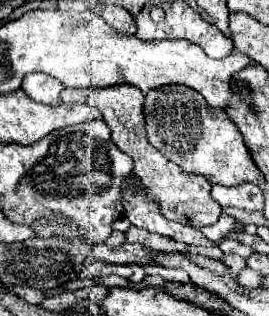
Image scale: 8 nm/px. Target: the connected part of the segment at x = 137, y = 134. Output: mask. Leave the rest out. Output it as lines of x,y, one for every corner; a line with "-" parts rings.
111,86
105,90
85,90
85,88
65,88
61,92
61,100
65,104
89,104
95,106
107,126
111,128
113,142
133,158
135,162
135,178
141,188
133,188
135,194
143,194
147,200
155,202
161,214
173,222
183,222
193,228
203,228
215,224
221,216
221,206
213,202
209,190
211,184
205,178
197,178
191,174
181,172
179,166
173,166
159,150
155,150
145,134
145,120
143,120
143,100
145,96
135,86

